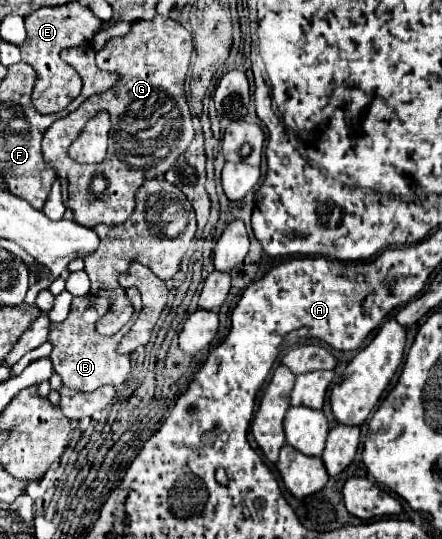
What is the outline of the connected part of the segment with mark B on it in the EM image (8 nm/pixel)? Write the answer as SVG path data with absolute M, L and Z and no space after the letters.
M91 295L73 297L69 317L63 323L53 323L51 331L49 331L49 341L53 343L53 351L51 351L53 369L61 375L63 383L69 389L76 391L93 391L93 389L99 389L101 385L117 387L131 371L129 357L119 355L115 351L117 343L131 329L131 325L125 325L119 333L115 333L111 337L101 337L95 329L95 321L99 321L109 311L111 301L103 299L103 297L95 297L95 307L89 307L87 305L89 297Z

